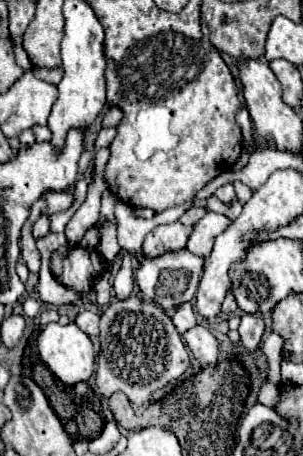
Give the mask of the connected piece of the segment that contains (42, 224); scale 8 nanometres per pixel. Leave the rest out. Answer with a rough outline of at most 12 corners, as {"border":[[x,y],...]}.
{"border":[[46,215],[32,225],[34,239],[42,239],[50,231]]}

